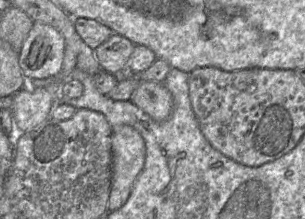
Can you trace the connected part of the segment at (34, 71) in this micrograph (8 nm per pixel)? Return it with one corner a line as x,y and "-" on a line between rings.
34,22
19,52
19,65
26,79
44,79
62,69
65,40
50,25

